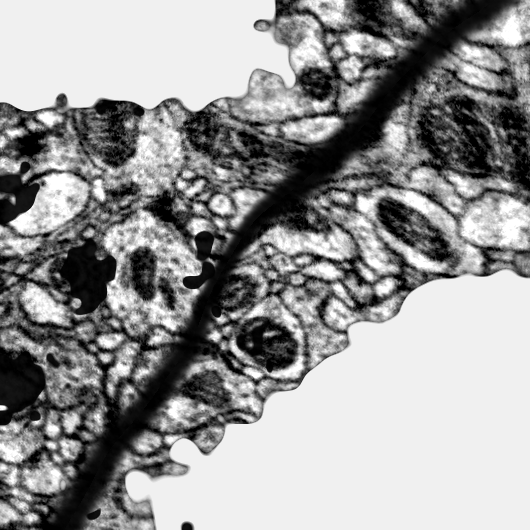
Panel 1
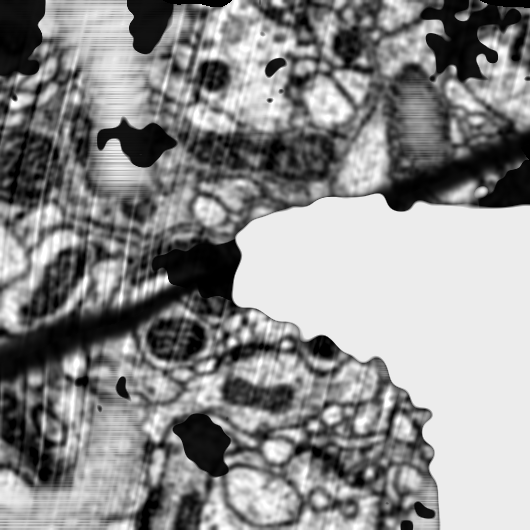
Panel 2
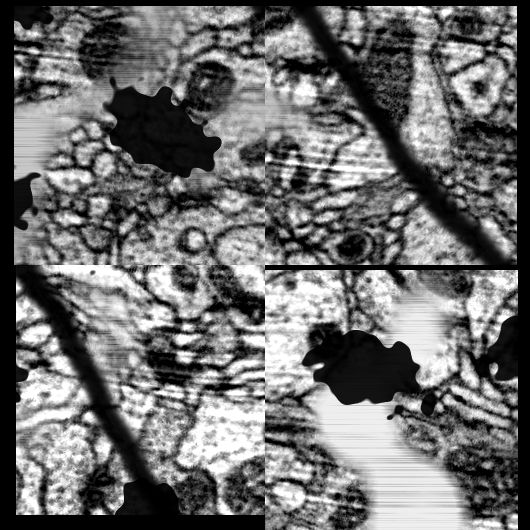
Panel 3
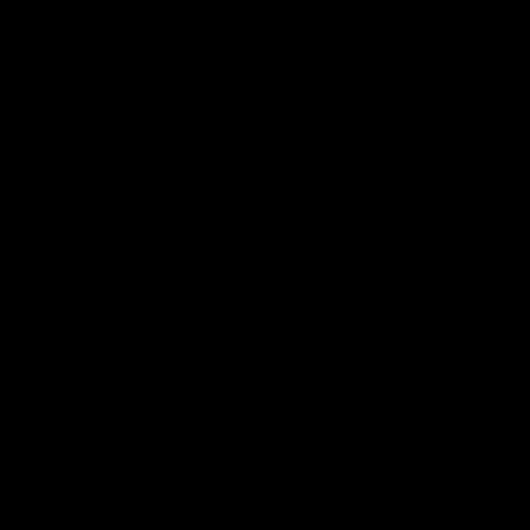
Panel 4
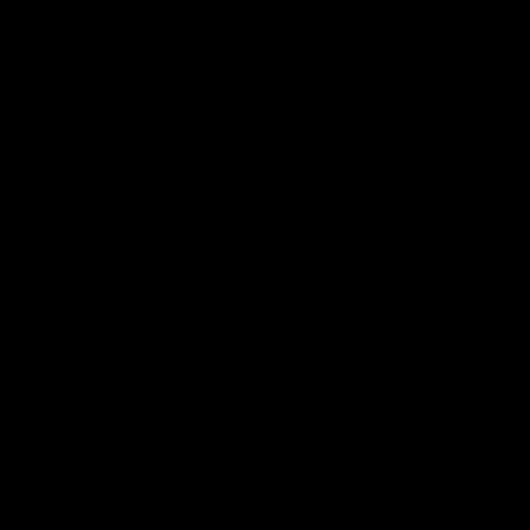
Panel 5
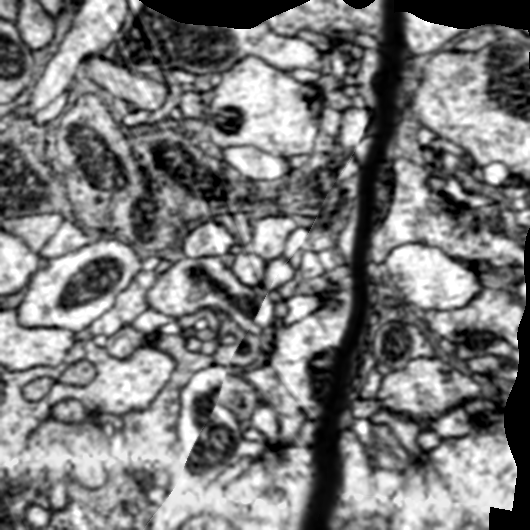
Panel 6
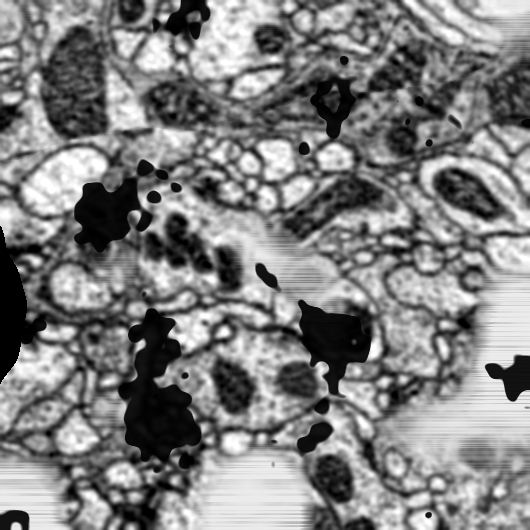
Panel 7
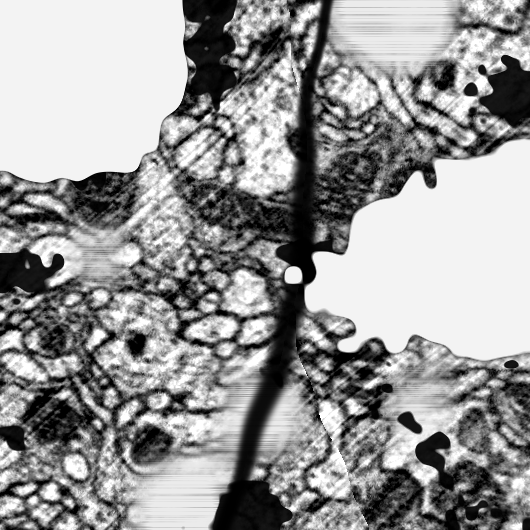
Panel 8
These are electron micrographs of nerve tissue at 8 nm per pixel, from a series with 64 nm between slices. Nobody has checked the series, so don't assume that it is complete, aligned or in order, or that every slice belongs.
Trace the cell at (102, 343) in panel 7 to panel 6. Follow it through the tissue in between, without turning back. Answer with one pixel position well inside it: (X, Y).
(389, 454)

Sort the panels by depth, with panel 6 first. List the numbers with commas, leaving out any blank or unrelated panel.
6, 7, 1, 2, 8, 3

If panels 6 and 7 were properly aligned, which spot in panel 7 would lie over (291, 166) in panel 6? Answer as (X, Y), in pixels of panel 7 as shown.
(213, 90)

